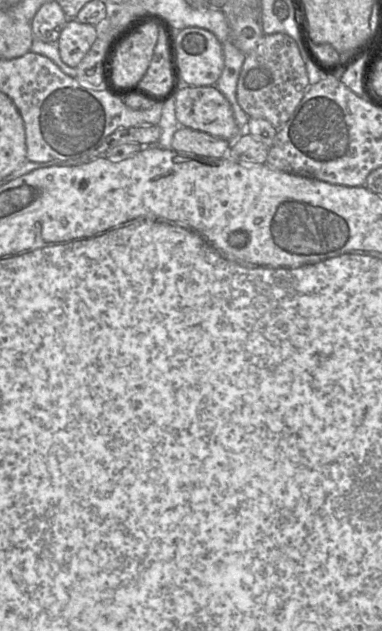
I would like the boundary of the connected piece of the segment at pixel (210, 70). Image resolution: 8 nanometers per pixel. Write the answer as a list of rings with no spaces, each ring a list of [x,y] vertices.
[[[176,29],[178,64],[184,86],[212,86],[224,69],[222,45],[210,31]]]

